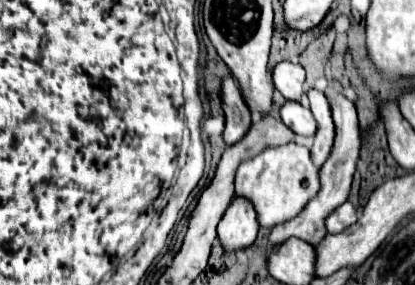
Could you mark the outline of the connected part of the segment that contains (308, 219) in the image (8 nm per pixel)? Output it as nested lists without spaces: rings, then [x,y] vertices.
[[[334,81],[328,85],[326,89],[326,97],[330,99],[332,103],[332,115],[334,115],[334,123],[336,123],[336,143],[334,143],[334,149],[332,149],[332,155],[330,159],[322,165],[320,169],[320,179],[322,179],[322,187],[320,187],[320,193],[318,197],[314,197],[306,207],[304,211],[294,217],[290,223],[284,223],[284,227],[274,227],[270,237],[268,237],[268,247],[276,247],[276,245],[282,245],[284,241],[288,241],[290,237],[298,237],[298,239],[304,239],[304,241],[314,241],[314,245],[322,243],[322,239],[326,237],[326,217],[336,209],[340,207],[346,199],[348,199],[348,193],[350,193],[350,183],[352,183],[352,175],[356,171],[356,161],[358,161],[358,151],[360,151],[360,127],[358,127],[358,113],[356,113],[356,107],[352,101],[348,101],[340,89],[334,85]]]

